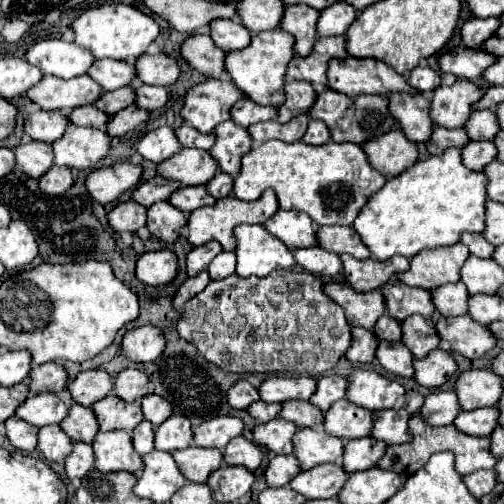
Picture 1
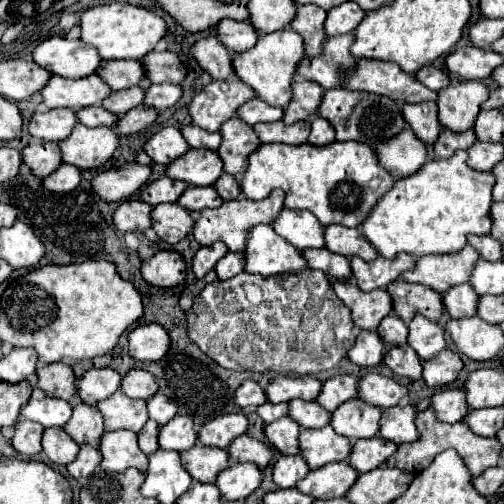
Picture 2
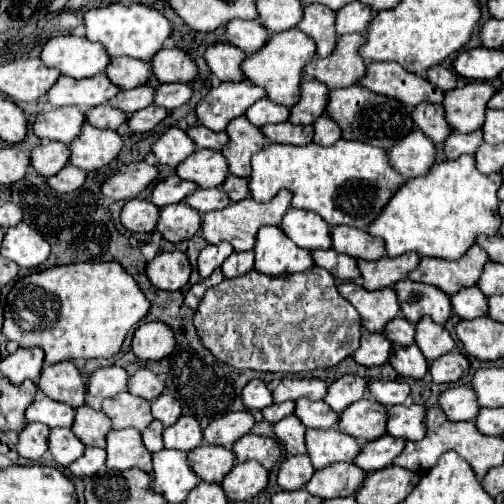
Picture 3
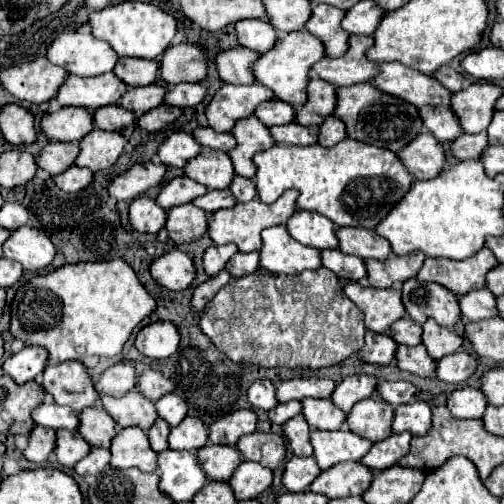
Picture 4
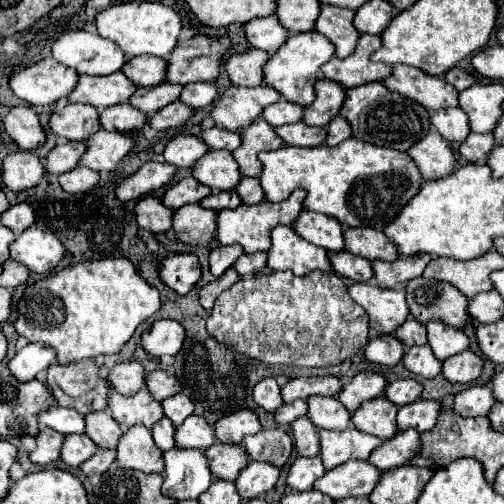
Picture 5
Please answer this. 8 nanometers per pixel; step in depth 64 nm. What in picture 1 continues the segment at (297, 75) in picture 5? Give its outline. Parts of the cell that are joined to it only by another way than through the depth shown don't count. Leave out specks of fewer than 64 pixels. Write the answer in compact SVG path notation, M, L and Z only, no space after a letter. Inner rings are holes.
M284 30L260 32L252 38L252 44L244 50L228 52L226 68L236 86L256 104L262 106L280 106L284 104L284 76L290 60L294 58L294 36Z

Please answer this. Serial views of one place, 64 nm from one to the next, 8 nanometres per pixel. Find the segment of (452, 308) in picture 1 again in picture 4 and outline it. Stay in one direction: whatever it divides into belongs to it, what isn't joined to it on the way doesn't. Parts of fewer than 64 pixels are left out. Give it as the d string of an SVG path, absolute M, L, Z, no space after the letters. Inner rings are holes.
M488 288L472 290L464 296L460 296L460 310L462 310L462 316L470 322L494 318L494 316L498 316L496 296L492 292L488 292Z

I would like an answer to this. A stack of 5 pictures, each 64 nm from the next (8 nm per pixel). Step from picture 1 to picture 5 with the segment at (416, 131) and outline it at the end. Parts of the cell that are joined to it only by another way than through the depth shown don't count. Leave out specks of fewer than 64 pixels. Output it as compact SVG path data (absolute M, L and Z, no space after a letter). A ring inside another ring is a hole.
M442 108L442 110L436 110L436 112L430 112L430 122L450 142L460 144L470 134L468 116L460 108Z

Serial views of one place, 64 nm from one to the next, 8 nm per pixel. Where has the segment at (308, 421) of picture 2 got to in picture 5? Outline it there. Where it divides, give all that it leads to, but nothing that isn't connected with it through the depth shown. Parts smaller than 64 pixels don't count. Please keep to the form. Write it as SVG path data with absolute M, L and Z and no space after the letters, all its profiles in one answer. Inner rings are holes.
M312 396L308 398L308 418L318 426L326 430L344 430L352 422L352 414L336 400L336 396Z

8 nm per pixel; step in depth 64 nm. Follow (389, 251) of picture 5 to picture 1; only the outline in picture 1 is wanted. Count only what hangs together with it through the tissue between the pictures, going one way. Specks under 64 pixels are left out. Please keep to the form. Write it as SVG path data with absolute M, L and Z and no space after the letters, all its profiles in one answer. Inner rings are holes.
M320 226L318 228L318 246L335 254L352 254L358 260L370 258L372 254L364 248L360 236L352 226Z

